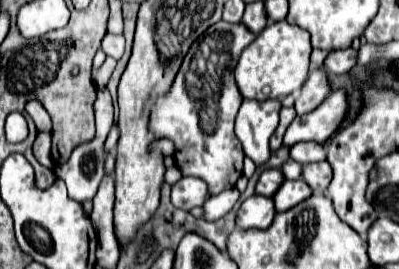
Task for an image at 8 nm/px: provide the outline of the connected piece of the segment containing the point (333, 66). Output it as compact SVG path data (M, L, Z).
M335 50L325 58L325 68L333 74L347 74L347 70L353 70L357 66L357 50Z

